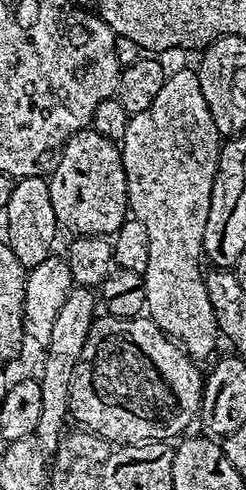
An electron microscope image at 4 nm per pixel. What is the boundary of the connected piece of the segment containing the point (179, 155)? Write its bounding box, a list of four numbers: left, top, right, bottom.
[118,69,218,360]

